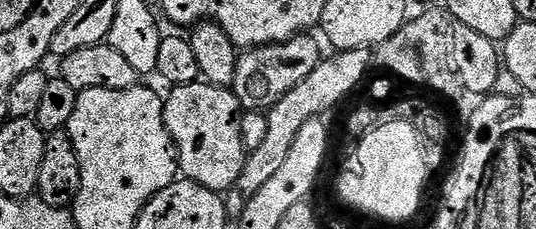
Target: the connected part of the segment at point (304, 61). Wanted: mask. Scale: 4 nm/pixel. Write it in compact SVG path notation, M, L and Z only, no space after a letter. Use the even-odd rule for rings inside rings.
M310 33L294 35L283 43L251 47L239 54L232 90L243 112L269 112L270 108L276 105L276 101L280 101L280 97L288 93L288 89L296 89L296 85L300 85L300 81L304 81L304 77L308 77L308 73L316 69L316 65L324 58L324 52L323 44L318 44L312 36Z

